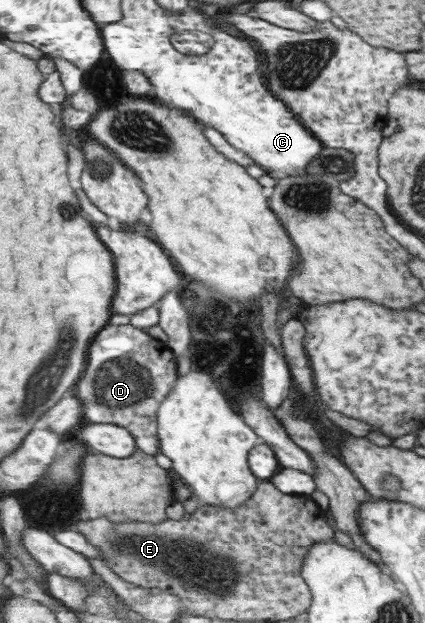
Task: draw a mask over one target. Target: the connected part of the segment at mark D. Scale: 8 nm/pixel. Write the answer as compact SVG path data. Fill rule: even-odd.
M130 323L125 325L104 325L92 340L92 352L88 352L88 368L80 375L80 384L76 384L74 394L78 399L84 400L82 415L86 423L114 424L121 426L134 437L136 448L149 455L155 456L158 450L158 420L157 413L164 399L171 394L172 387L176 384L176 364L170 348L165 342L153 339L148 333L143 332Z

